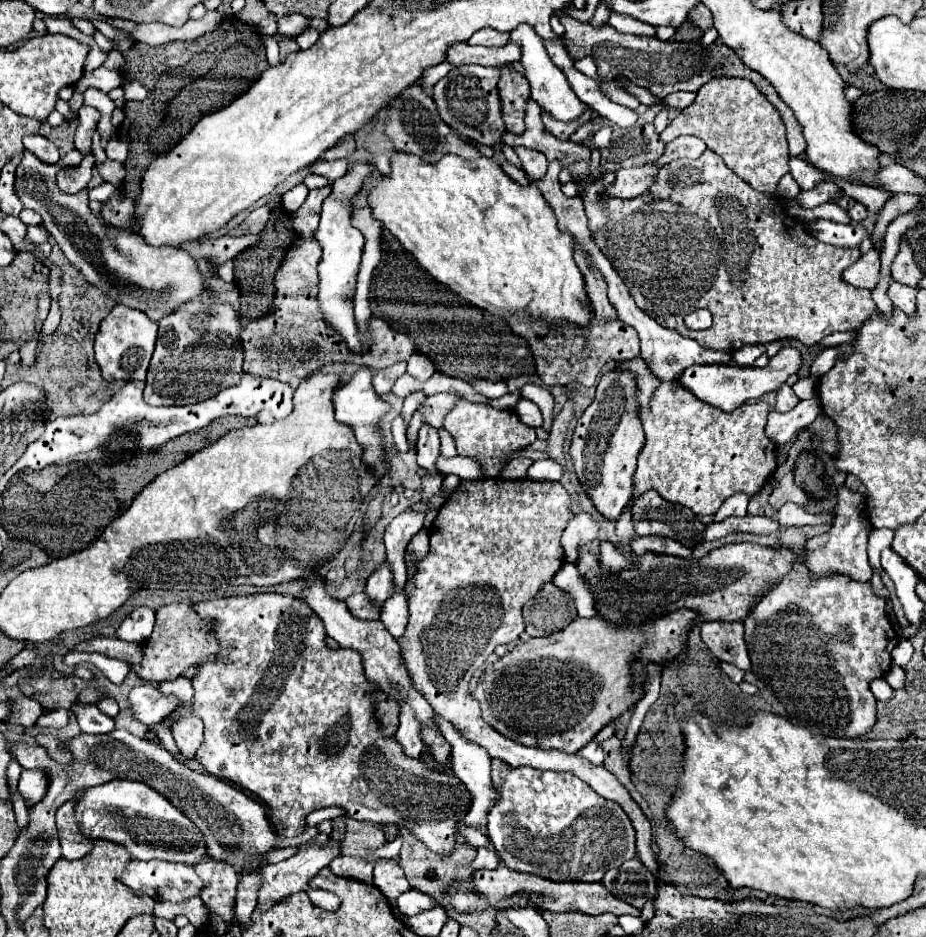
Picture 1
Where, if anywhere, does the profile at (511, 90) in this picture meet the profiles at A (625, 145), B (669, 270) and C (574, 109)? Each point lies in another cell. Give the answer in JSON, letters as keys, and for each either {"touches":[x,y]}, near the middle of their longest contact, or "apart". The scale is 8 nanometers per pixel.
{"A":"apart","B":{"touches":[523,120]},"C":{"touches":[528,84]}}

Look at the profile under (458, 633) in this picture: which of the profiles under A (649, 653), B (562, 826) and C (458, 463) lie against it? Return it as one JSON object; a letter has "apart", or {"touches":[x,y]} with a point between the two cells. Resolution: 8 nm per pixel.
{"A":{"touches":[512,738]},"B":{"touches":[588,785]},"C":{"touches":[474,480]}}

